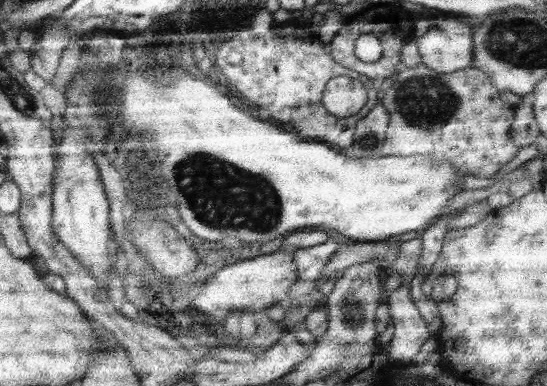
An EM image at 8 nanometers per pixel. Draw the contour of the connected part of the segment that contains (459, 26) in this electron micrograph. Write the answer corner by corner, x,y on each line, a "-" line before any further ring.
439,21
423,37
417,37
421,65
435,73
459,73
473,61
473,29
459,21

